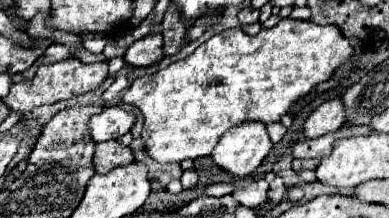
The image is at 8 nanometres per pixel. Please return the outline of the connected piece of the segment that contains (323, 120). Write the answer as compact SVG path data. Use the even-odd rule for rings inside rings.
M333 98L317 106L311 116L305 120L305 136L307 138L319 138L323 134L335 132L345 124L345 106L341 98Z

